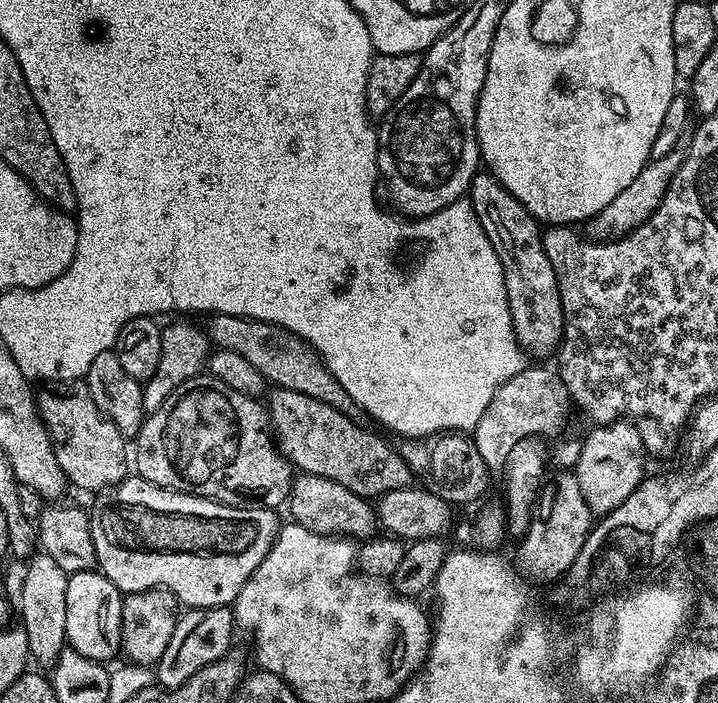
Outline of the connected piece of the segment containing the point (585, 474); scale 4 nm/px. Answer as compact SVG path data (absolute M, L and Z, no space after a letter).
M627 419L616 420L613 424L601 424L591 429L589 434L580 444L580 456L574 465L578 478L578 486L582 486L582 498L586 498L586 506L597 517L613 512L638 485L644 483L644 459L646 453L644 443L638 430Z

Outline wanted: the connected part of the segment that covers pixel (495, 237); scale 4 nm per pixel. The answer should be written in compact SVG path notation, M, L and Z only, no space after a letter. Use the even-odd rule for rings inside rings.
M487 170L477 171L466 199L474 206L474 214L478 214L478 222L482 222L482 230L486 230L490 246L494 246L494 254L498 254L498 262L502 262L516 340L529 357L548 356L551 352L553 355L564 337L564 315L554 266L550 266L550 258L546 258L541 225Z

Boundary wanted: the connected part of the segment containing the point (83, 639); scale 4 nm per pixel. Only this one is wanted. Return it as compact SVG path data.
M99 570L71 573L66 582L66 644L91 660L109 662L122 649L122 606L124 596Z

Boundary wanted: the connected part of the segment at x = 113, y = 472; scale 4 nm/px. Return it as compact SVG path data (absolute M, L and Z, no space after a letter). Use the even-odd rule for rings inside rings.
M83 379L50 380L44 388L35 393L36 410L40 413L40 421L50 434L50 442L54 446L54 458L58 458L58 466L62 466L62 474L74 489L100 494L109 488L115 488L130 472L130 448L126 438L94 406L94 398L90 398L90 390Z

